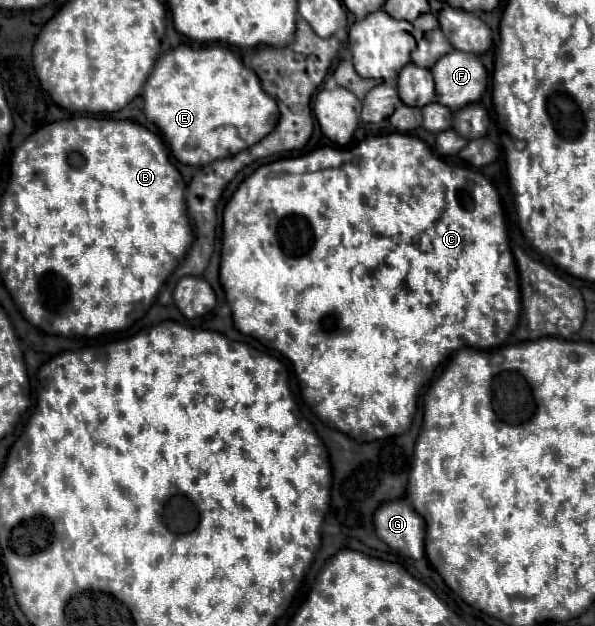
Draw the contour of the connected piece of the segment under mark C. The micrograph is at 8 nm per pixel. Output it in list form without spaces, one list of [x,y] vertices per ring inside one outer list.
[[[401,132],[369,136],[347,148],[325,146],[297,158],[281,158],[257,168],[249,178],[245,178],[223,212],[221,284],[233,310],[235,328],[245,336],[263,340],[269,348],[289,358],[299,378],[303,398],[313,412],[329,426],[345,432],[357,442],[373,442],[407,432],[417,410],[419,390],[431,380],[435,368],[465,346],[477,350],[503,346],[517,326],[521,308],[517,264],[507,242],[507,228],[497,190],[481,172],[441,160],[431,154],[423,140]]]

